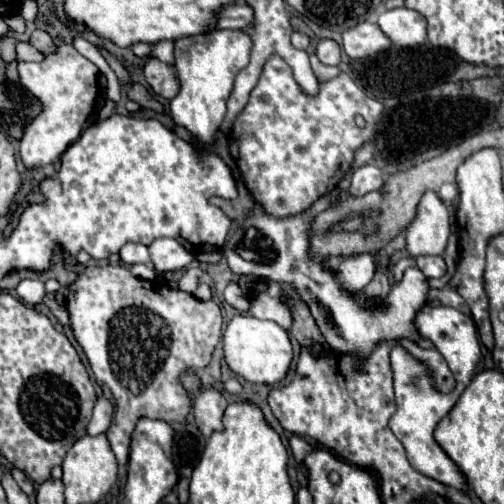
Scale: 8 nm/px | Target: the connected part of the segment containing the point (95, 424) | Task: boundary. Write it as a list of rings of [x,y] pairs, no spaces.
[[[100,396],[96,400],[96,406],[94,406],[94,414],[92,414],[92,420],[90,420],[90,426],[88,426],[88,434],[96,436],[96,434],[106,432],[110,422],[112,422],[112,414],[114,414],[112,402],[106,400],[104,396]]]

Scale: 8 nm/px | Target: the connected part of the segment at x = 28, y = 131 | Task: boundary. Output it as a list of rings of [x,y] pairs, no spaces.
[[[60,44],[56,46],[56,52],[46,54],[42,62],[18,62],[18,74],[20,84],[42,104],[42,112],[24,128],[24,136],[20,140],[20,158],[28,168],[54,164],[62,152],[78,140],[88,116],[94,110],[100,90],[100,70],[72,44]]]

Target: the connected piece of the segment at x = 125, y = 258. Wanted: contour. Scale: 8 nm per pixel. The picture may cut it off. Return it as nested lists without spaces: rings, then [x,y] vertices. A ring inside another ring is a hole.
[[[126,244],[122,250],[120,250],[120,258],[124,264],[132,266],[132,264],[146,264],[150,260],[148,256],[148,248],[144,244]]]

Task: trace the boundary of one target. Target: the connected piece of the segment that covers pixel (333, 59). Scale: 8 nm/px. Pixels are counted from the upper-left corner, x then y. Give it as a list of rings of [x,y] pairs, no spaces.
[[[322,38],[316,46],[316,54],[318,58],[324,62],[324,64],[332,64],[332,66],[338,66],[340,64],[340,56],[342,56],[342,50],[340,50],[340,44],[332,38]]]

